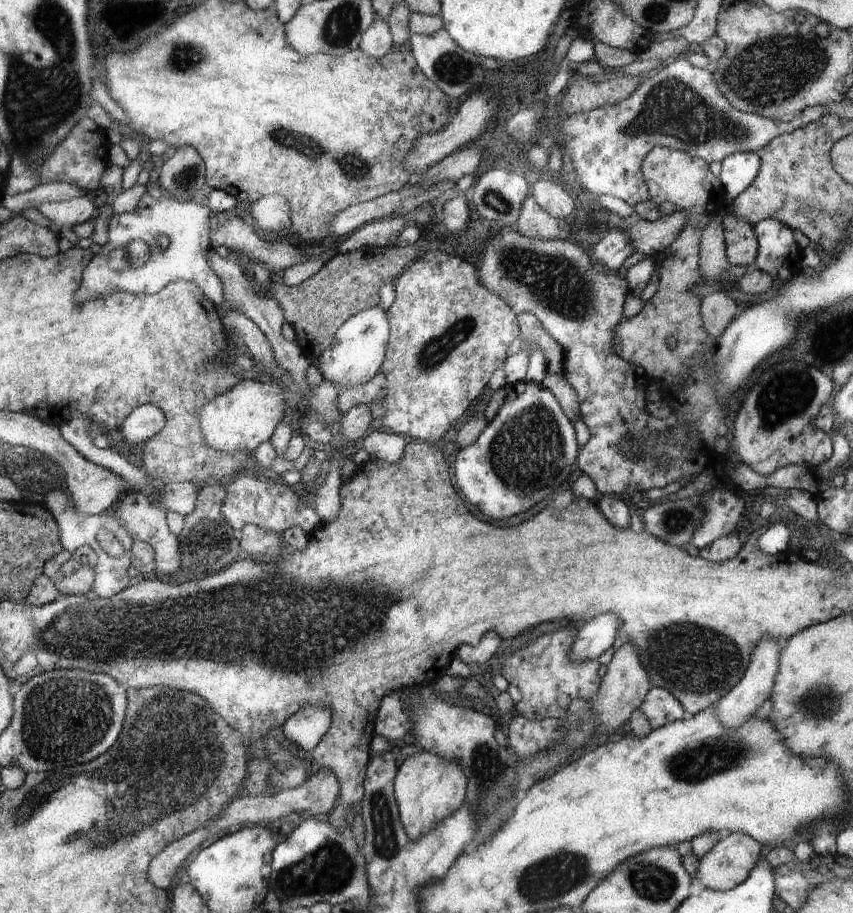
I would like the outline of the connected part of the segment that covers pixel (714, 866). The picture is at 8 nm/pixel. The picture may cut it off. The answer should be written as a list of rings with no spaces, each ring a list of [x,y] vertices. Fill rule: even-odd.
[[[731,833],[699,860],[697,879],[706,888],[725,891],[748,878],[760,858],[761,844],[747,834]]]

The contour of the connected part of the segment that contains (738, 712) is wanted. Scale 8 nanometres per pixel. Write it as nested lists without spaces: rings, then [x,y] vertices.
[[[764,634],[755,644],[749,658],[749,665],[742,674],[741,679],[729,690],[729,693],[719,700],[717,717],[725,727],[734,727],[735,730],[754,715],[758,708],[766,702],[772,694],[775,678],[779,671],[780,655],[784,646],[781,640],[771,634]]]

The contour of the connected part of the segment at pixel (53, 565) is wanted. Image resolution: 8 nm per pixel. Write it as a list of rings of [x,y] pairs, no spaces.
[[[73,549],[48,559],[43,574],[55,584],[61,597],[83,595],[93,590],[95,572],[88,567],[86,557],[78,558]]]

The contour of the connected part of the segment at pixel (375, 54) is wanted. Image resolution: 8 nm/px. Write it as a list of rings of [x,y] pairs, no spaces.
[[[376,17],[360,37],[356,49],[366,53],[372,58],[382,58],[392,51],[394,47],[392,35],[386,20]]]

